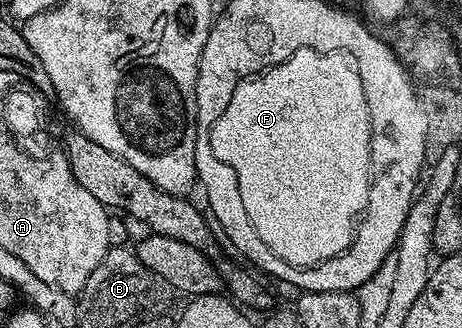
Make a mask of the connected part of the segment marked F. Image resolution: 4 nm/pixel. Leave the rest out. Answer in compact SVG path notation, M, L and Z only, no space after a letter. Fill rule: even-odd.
M313 47L301 48L295 56L288 58L288 62L277 64L267 72L259 72L257 76L242 80L240 86L236 86L232 94L232 102L228 102L228 110L220 114L220 122L216 122L212 130L212 150L216 150L216 158L220 158L220 162L228 162L228 166L232 166L240 186L240 198L244 198L244 210L248 210L248 218L252 226L256 226L256 234L260 234L260 242L264 242L264 246L268 246L272 254L280 254L284 262L301 268L316 268L319 264L325 264L328 258L339 256L354 240L356 225L365 212L368 202L372 165L369 156L362 156L362 152L346 152L346 144L354 144L362 128L370 128L368 102L364 94L364 86L360 82L360 74L345 55L336 52L319 52Z

